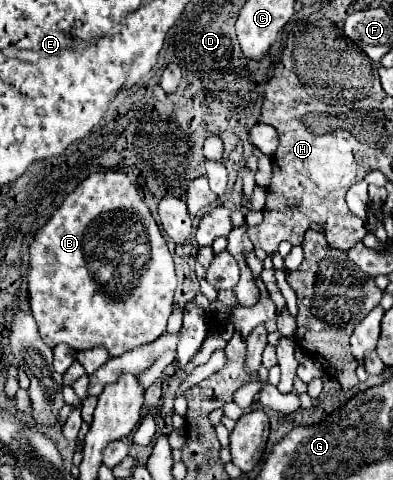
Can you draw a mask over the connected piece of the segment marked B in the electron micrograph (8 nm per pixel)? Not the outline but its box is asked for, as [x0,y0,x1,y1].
[29,172,177,356]

